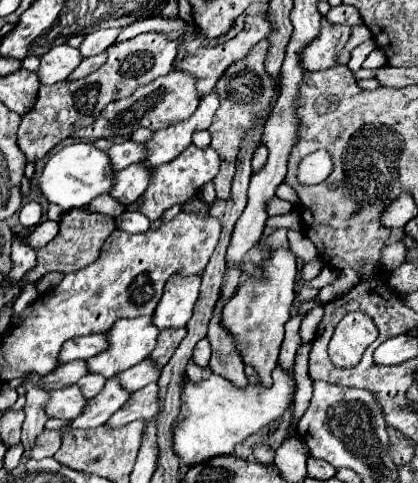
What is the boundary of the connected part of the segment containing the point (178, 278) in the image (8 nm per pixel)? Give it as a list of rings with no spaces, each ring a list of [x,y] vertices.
[[[202,273],[196,275],[174,275],[168,279],[164,295],[154,311],[154,323],[158,329],[166,327],[184,327],[192,313],[194,305],[200,297]]]

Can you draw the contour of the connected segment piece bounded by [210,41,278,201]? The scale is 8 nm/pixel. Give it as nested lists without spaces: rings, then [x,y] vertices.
[[[268,41],[258,43],[248,53],[248,57],[228,67],[228,71],[218,79],[220,109],[216,111],[216,119],[210,127],[210,135],[212,135],[210,147],[220,155],[220,171],[214,177],[214,185],[216,185],[216,199],[222,199],[222,201],[230,199],[230,185],[236,173],[236,161],[238,161],[246,133],[252,129],[256,115],[264,111],[272,103],[274,95],[278,93],[278,81],[272,75],[268,75],[264,69],[268,47],[270,47]]]

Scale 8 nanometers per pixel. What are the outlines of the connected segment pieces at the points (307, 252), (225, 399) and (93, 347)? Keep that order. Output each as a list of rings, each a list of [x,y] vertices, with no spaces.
[[[288,230],[287,236],[290,248],[294,251],[296,256],[302,259],[305,264],[319,258],[318,250],[304,233]]]
[[[276,365],[272,371],[272,385],[248,383],[246,387],[236,387],[228,379],[216,373],[208,373],[202,383],[192,385],[188,379],[182,383],[182,409],[178,423],[174,425],[174,451],[186,467],[192,463],[204,463],[212,455],[232,455],[234,447],[242,443],[252,433],[258,433],[268,423],[280,419],[284,411],[292,407],[292,397],[296,393],[294,365],[284,369]]]
[[[104,333],[100,335],[86,335],[86,337],[76,337],[70,339],[68,343],[64,343],[58,361],[60,363],[68,363],[74,359],[90,359],[94,355],[98,355],[100,351],[108,349],[108,337]]]

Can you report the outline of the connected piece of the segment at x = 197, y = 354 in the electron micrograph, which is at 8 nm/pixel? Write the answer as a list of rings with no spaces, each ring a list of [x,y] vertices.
[[[204,337],[204,339],[200,339],[198,343],[196,343],[196,347],[194,347],[194,361],[196,361],[196,365],[200,365],[202,369],[208,365],[208,357],[210,357],[210,353],[212,353],[212,347],[210,347],[210,341]]]

